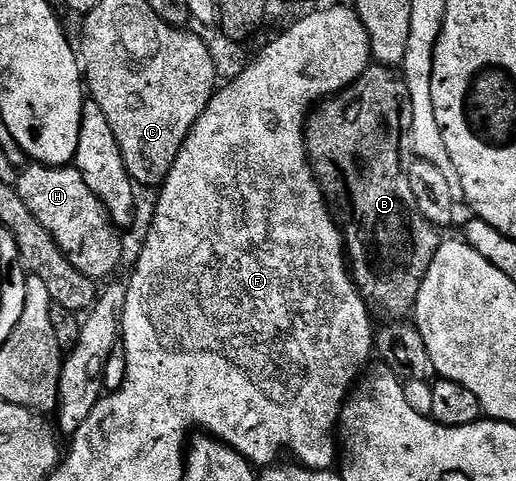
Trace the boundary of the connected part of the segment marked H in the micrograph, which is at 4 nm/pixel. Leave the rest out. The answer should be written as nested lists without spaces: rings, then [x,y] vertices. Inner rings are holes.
[[[31,163],[17,173],[16,189],[24,208],[44,226],[63,255],[89,280],[105,281],[118,268],[122,260],[122,240],[106,207],[88,190],[88,182],[73,166],[51,168],[45,164]]]

